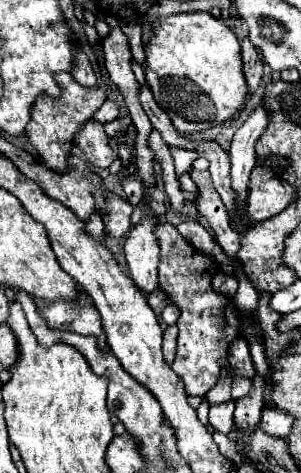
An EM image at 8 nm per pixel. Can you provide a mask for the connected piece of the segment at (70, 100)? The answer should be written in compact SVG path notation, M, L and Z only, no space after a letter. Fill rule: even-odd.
M59 72L55 74L57 78L57 86L61 88L61 96L59 98L51 98L47 94L39 94L37 102L33 104L33 114L29 124L25 126L25 134L29 138L29 142L35 146L35 150L39 152L41 160L57 170L57 172L65 172L67 170L67 154L71 152L71 138L73 134L89 120L93 118L93 114L97 112L97 108L101 106L101 102L105 102L105 90L101 88L85 88L81 84L75 82L75 78L67 72Z

